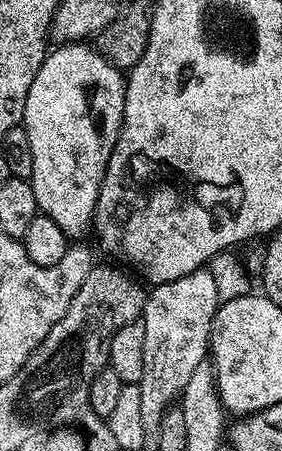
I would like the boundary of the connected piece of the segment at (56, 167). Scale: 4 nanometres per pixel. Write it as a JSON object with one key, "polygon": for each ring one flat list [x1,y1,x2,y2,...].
{"polygon":[[86,42,64,43,56,46,54,50,48,54,43,60,41,69,37,69,37,77,33,77,33,85,29,85,29,97,25,97,25,113,21,126,26,129,29,137,29,149,33,149,33,173,29,180,33,189,33,197,37,197,37,205,40,212,49,217,53,217,53,221,57,221,58,227,67,235,68,240,79,241,83,234,90,232,93,227,95,218,95,206,97,205,97,197,101,189,101,181,105,177,105,169,109,165,109,157,111,151,117,145,117,137,119,130,123,124,123,114,125,113,125,75,120,68,115,67,108,61,102,53,94,46,88,45]]}

